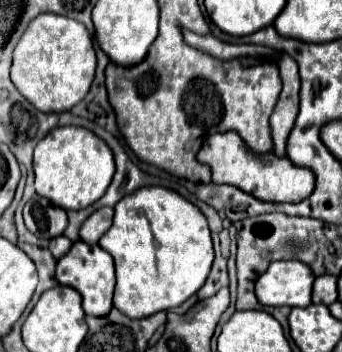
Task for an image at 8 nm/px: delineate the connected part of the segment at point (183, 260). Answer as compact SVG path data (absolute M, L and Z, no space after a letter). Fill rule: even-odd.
M143 187L115 205L111 229L99 245L113 257L117 285L113 305L131 319L179 307L209 277L215 251L205 215L191 201L167 187Z

